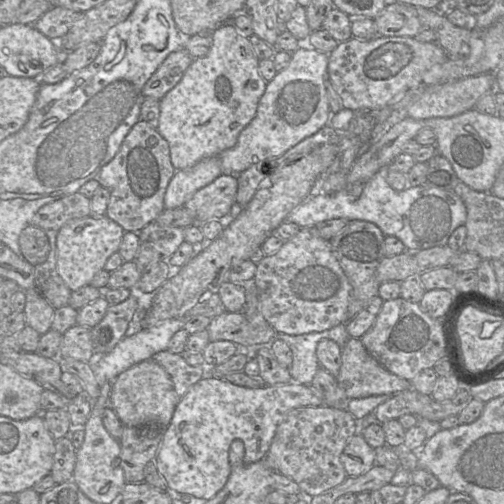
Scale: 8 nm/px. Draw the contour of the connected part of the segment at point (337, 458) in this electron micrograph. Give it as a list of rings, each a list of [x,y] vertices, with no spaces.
[[[327,405],[299,407],[291,410],[278,425],[264,459],[272,471],[295,481],[304,496],[316,496],[341,484],[348,477],[341,454],[349,439],[357,433],[358,421],[347,410]]]

